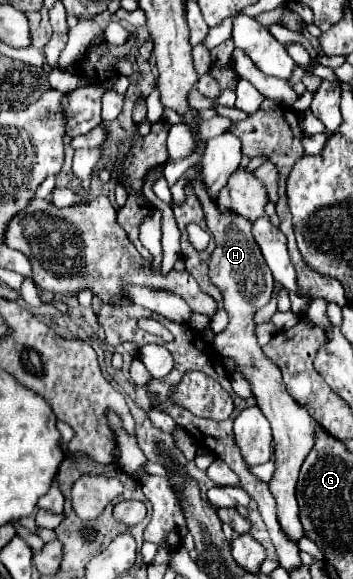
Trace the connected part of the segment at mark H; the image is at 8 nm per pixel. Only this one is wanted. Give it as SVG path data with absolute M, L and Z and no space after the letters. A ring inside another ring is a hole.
M197 175L197 179L189 181L189 185L193 185L195 193L199 195L203 211L205 211L207 227L211 229L211 233L215 237L215 251L209 261L209 277L221 289L223 305L229 315L229 325L223 333L215 335L213 347L223 357L233 357L237 361L237 371L243 373L251 381L253 395L257 399L257 407L263 411L263 415L271 423L273 443L275 443L275 447L273 447L275 449L275 471L269 481L269 491L277 499L277 521L281 523L281 531L285 531L285 535L289 535L289 539L293 539L297 543L303 537L303 527L299 521L295 483L297 483L297 475L303 465L303 459L307 457L307 453L311 451L311 447L315 443L313 431L315 431L315 427L319 427L319 423L313 421L313 417L309 417L309 413L297 401L293 401L293 397L285 389L279 367L275 363L271 363L263 355L261 347L257 345L253 315L257 309L261 309L263 305L267 305L271 301L271 295L275 289L275 279L273 279L269 267L265 267L265 259L251 235L251 223L247 219L241 219L235 213L221 213L217 209L217 203L213 203L209 199L199 175Z

